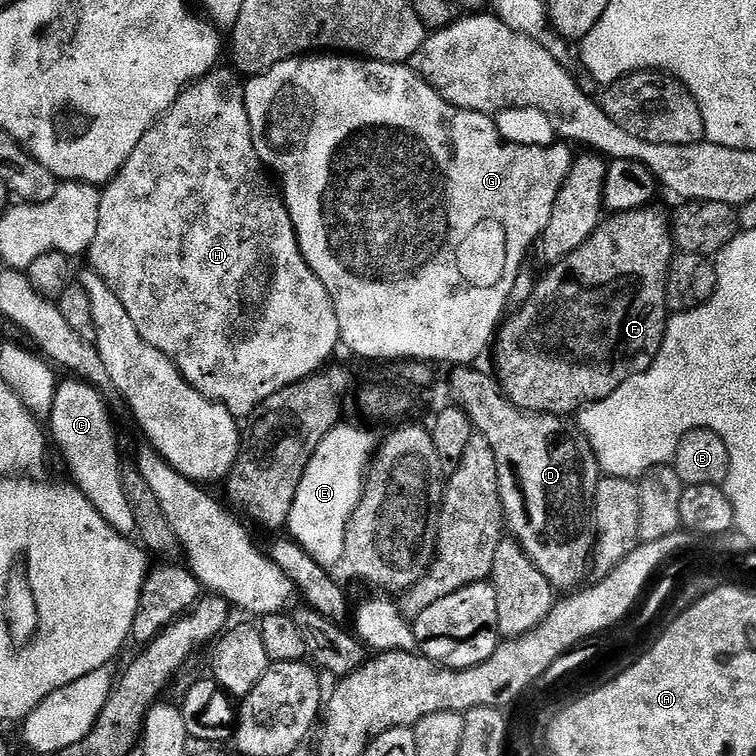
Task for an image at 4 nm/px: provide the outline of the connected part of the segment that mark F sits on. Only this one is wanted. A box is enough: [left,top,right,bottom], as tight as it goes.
[494,206,674,418]

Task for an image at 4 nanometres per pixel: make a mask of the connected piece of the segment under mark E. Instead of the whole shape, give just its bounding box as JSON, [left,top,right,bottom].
[286,422,378,569]

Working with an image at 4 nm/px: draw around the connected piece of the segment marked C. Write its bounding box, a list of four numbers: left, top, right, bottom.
[50,378,136,537]

